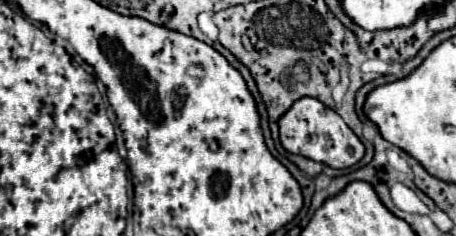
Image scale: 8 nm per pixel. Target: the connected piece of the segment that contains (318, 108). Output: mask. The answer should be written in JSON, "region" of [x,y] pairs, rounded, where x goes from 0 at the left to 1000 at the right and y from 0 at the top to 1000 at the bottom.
{"region":[[[684,411],[654,419],[640,462],[614,504],[614,597],[627,640],[680,665],[732,716],[759,716],[781,699],[798,665],[798,614],[781,564],[754,521],[754,504],[711,436]]]}

